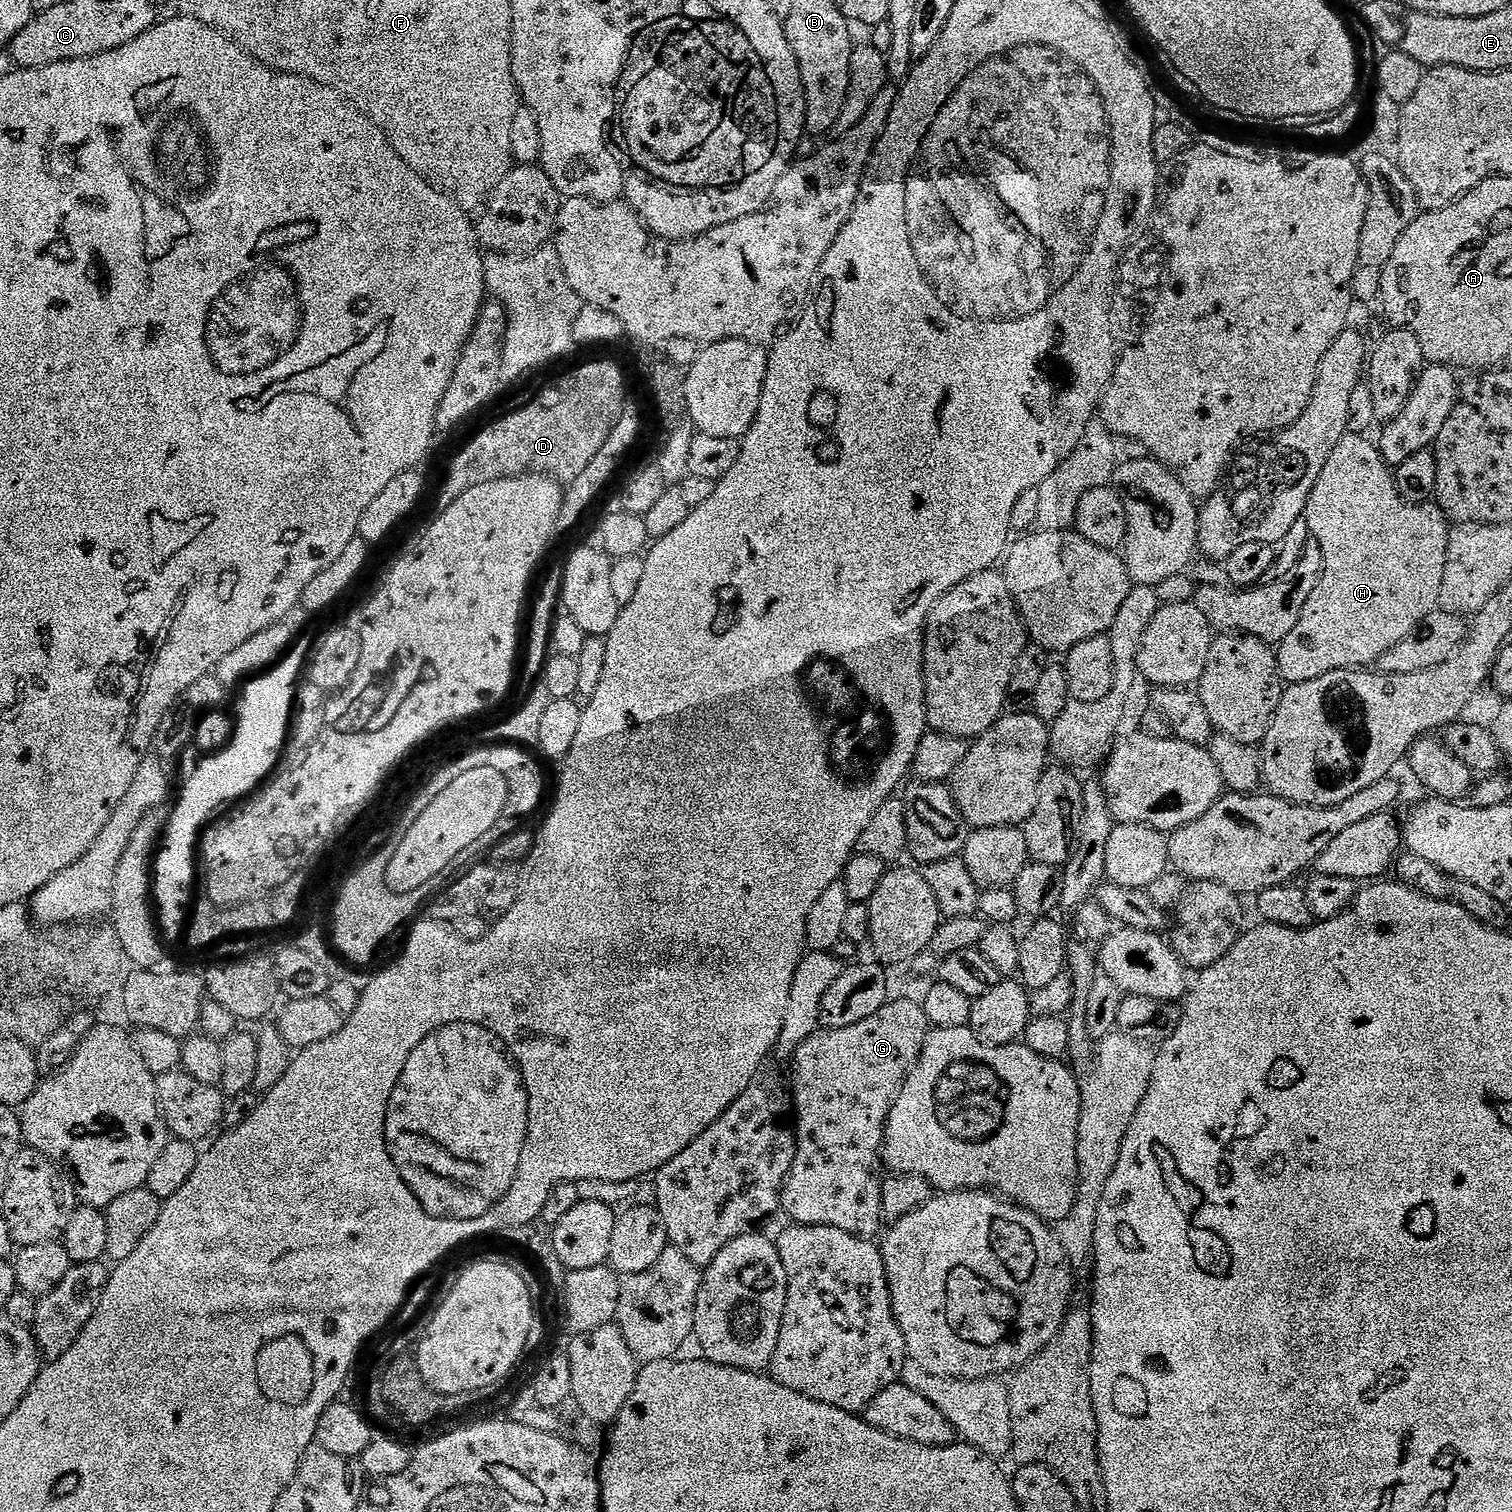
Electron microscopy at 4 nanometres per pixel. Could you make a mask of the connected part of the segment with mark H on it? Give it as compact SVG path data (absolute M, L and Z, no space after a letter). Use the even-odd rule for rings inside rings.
M1349 434L1344 436L1342 442L1338 442L1338 446L1334 446L1334 454L1330 454L1330 458L1326 458L1326 466L1322 466L1322 474L1318 474L1318 482L1314 482L1308 495L1303 518L1308 523L1311 539L1316 540L1318 546L1322 546L1324 569L1320 575L1318 586L1314 586L1314 594L1310 594L1310 598L1298 618L1298 626L1294 626L1294 630L1290 630L1290 634L1286 634L1284 641L1275 649L1276 666L1280 670L1281 681L1285 685L1310 682L1322 674L1333 672L1339 668L1363 669L1365 666L1375 665L1380 656L1386 654L1386 650L1390 650L1390 646L1394 646L1406 637L1413 635L1420 627L1421 622L1430 613L1437 611L1442 594L1442 574L1446 570L1450 521L1445 516L1444 511L1435 503L1411 504L1401 498L1398 494L1393 469L1384 461L1384 455L1380 452L1379 447L1373 441L1371 444L1368 439L1367 435L1354 436Z

